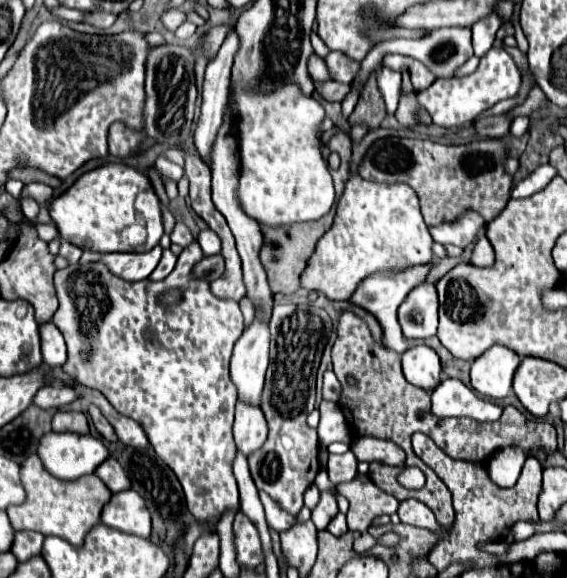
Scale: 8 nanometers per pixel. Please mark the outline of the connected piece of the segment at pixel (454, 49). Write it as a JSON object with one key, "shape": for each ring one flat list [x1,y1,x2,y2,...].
{"shape":[[436,28,436,30,430,30,426,36,422,38,416,38,416,40,406,40,406,38,400,38,400,40,388,40,388,42,382,42,378,44,376,48,372,48,368,52,368,56,360,62,360,70,354,78,354,82,350,84,350,92,346,94,346,98,342,100,342,114,344,116,350,116,354,106,356,106,356,100,358,100,358,92,360,92,360,82,364,82,368,78,368,74,376,68,376,64,380,62,380,58,384,54,390,54,390,52,396,52,396,54,408,54,410,58,416,58,420,62,424,62,424,66,434,72,438,78,450,78,454,74,456,68,460,68,470,56,472,56,472,40,470,40,470,28]]}

